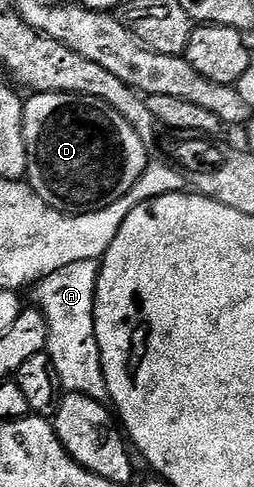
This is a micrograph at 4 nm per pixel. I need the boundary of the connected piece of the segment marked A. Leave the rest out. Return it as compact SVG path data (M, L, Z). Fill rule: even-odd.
M75 260L75 264L67 264L59 268L59 272L51 272L51 276L36 283L36 309L42 310L49 325L49 344L47 353L51 360L55 360L55 368L59 371L62 391L71 394L88 394L98 400L108 399L109 389L103 376L103 364L99 352L99 340L95 340L95 292L101 271L101 262L98 260Z

